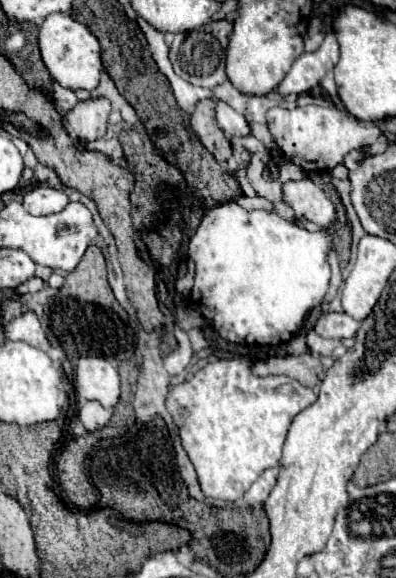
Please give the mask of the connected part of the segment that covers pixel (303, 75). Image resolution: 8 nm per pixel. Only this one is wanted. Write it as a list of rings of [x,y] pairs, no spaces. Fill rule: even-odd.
[[[327,33],[321,47],[315,53],[303,53],[293,61],[291,71],[279,83],[277,91],[281,95],[289,95],[289,93],[299,95],[311,91],[323,81],[325,73],[335,67],[333,57],[339,59],[339,47],[337,47],[337,39],[331,37],[331,33]]]

